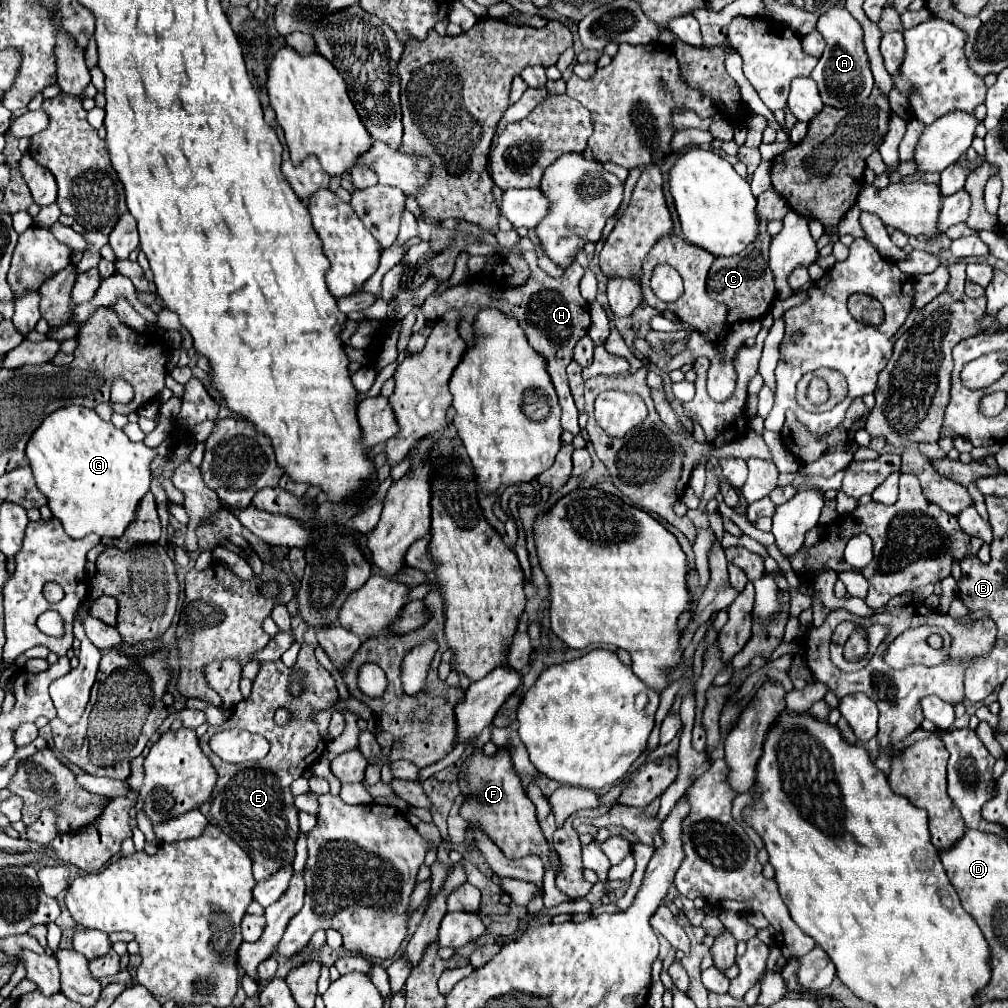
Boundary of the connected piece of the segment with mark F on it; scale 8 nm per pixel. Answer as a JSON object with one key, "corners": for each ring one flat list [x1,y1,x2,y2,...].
{"corners":[[507,749,499,751,493,757,485,757,481,751,475,751,471,755,471,765,469,765,469,789,471,793,467,795,465,805,461,807,461,815,469,821,469,823,485,823,485,831,487,837,503,851,505,857,509,859,523,859,527,855,537,855,541,859,549,859,551,855,551,847,537,823,535,817,535,805,531,803,531,799,525,793,525,787,521,785,521,779,517,777,515,769,513,769,513,761,511,761,511,753]]}

